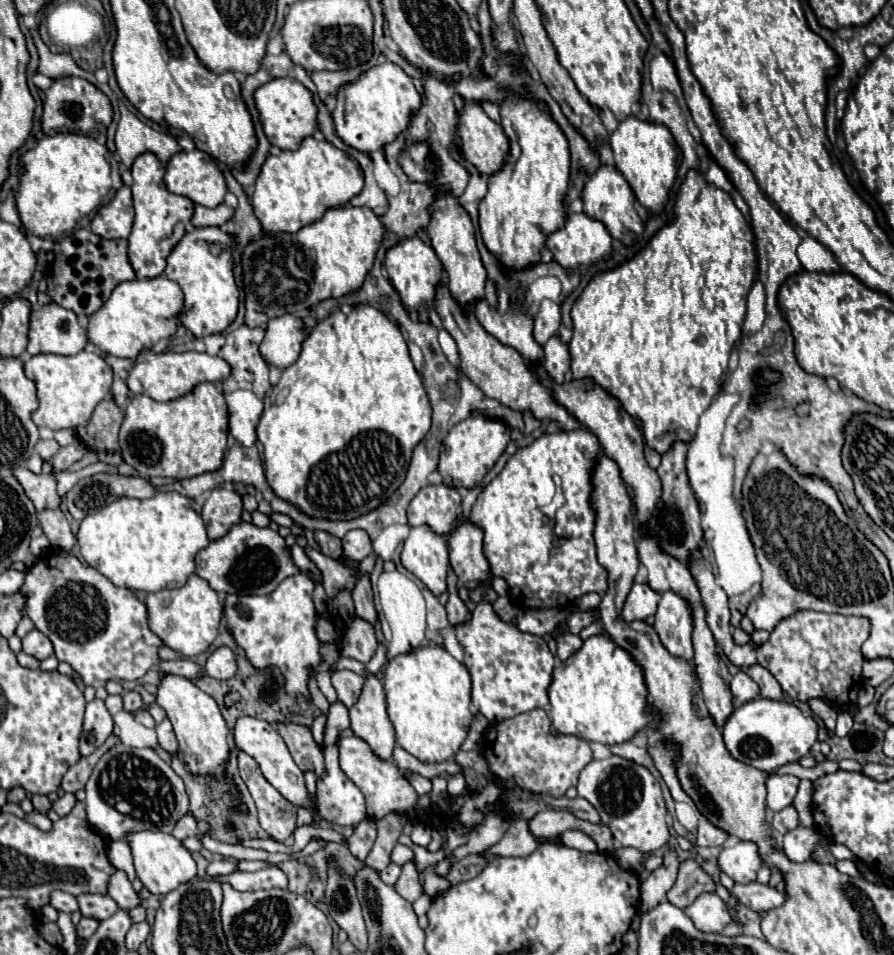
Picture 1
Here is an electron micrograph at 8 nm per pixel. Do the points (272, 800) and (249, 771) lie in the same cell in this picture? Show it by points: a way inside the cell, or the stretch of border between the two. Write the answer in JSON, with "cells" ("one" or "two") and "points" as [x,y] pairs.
{"cells":"one","points":[[268,793]]}

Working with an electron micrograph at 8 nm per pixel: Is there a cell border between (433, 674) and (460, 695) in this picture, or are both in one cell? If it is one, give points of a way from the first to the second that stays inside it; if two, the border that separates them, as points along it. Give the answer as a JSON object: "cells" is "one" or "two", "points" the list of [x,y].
{"cells":"one","points":[[455,688]]}

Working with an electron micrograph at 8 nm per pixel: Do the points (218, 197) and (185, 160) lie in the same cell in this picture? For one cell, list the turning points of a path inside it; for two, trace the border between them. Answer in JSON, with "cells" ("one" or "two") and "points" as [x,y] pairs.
{"cells":"one","points":[[213,192],[213,175]]}

